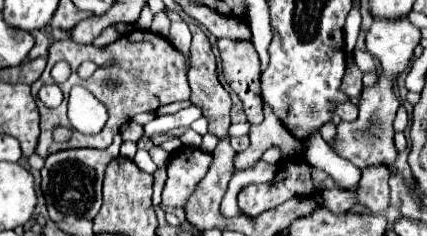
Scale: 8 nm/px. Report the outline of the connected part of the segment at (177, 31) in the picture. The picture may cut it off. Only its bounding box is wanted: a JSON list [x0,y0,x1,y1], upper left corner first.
[171,21,192,69]

